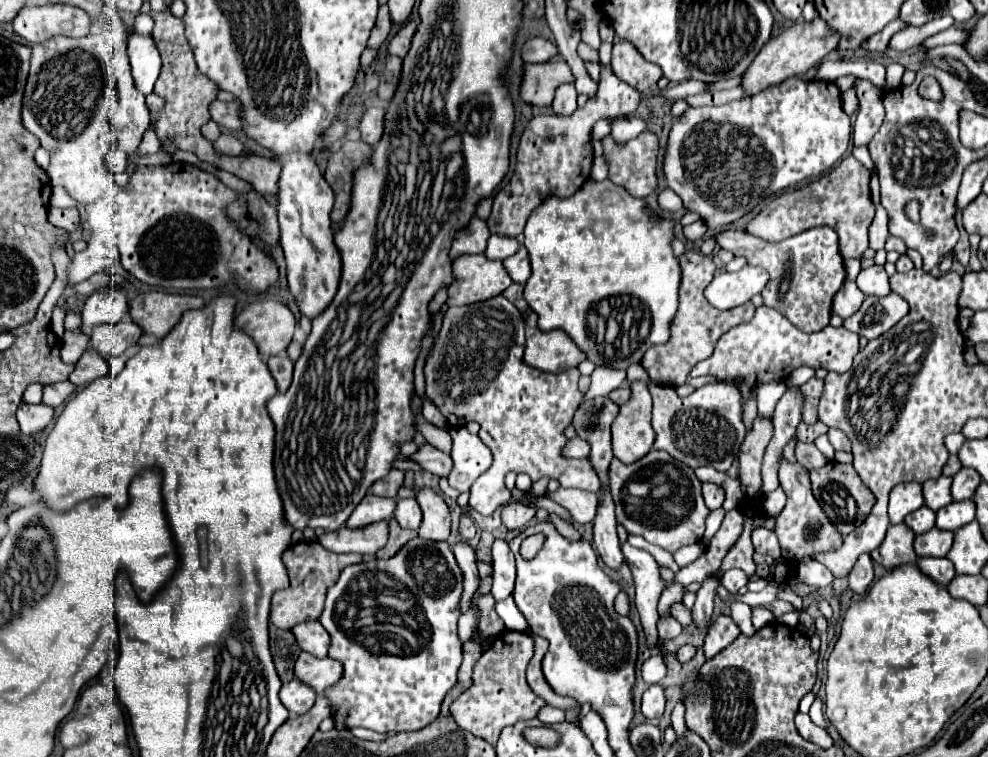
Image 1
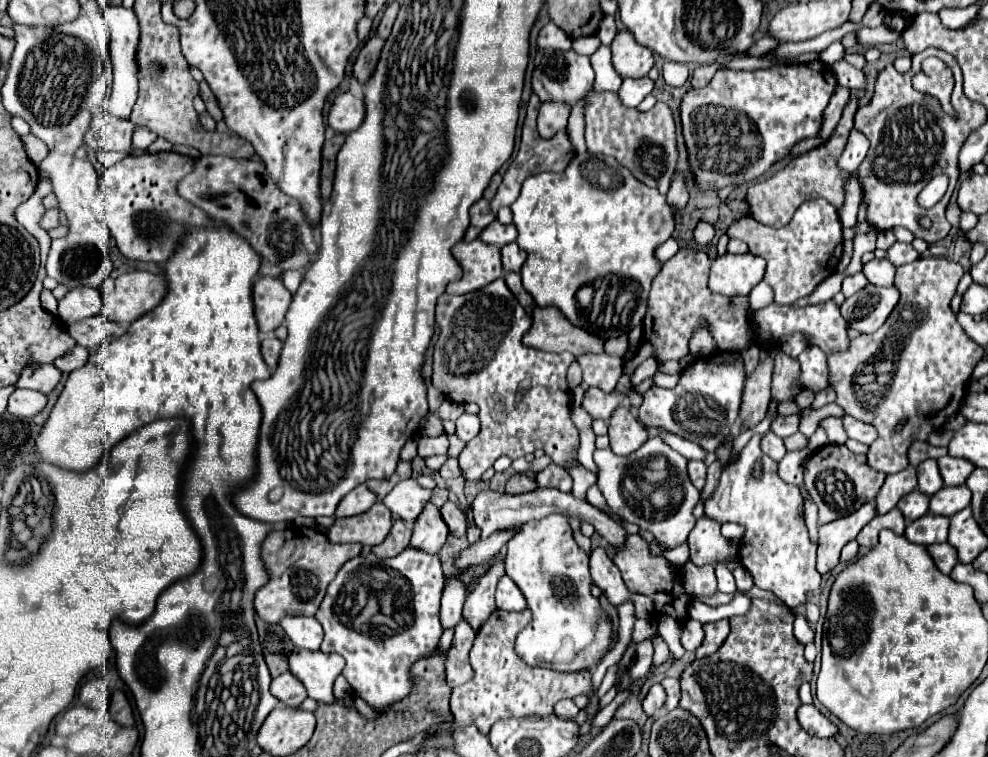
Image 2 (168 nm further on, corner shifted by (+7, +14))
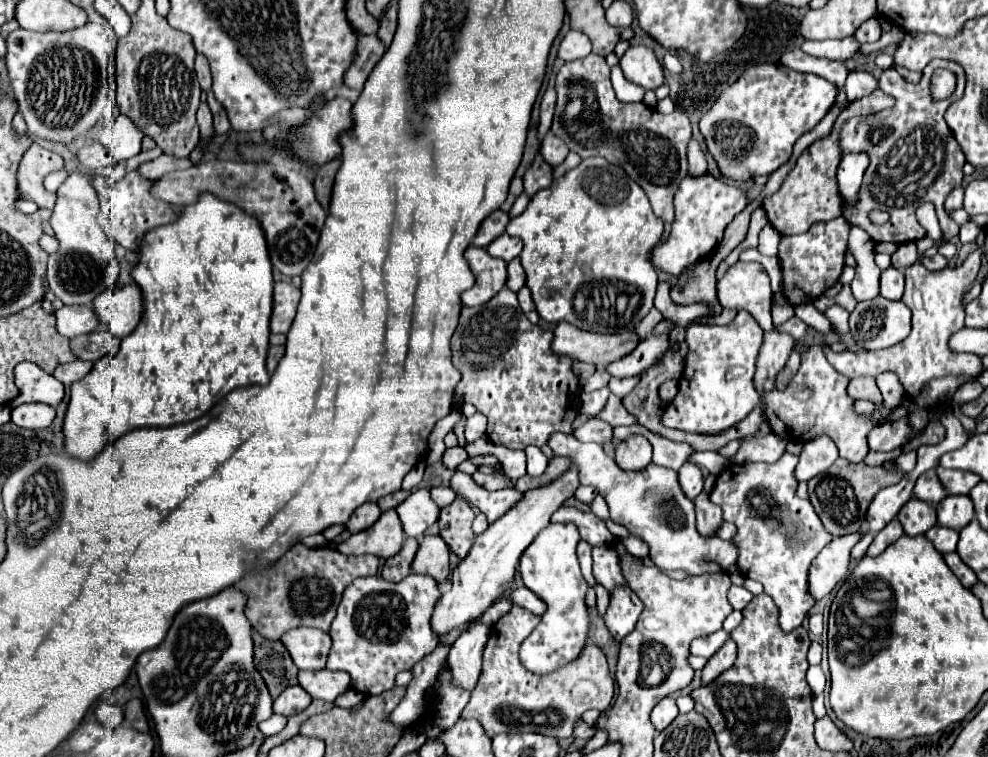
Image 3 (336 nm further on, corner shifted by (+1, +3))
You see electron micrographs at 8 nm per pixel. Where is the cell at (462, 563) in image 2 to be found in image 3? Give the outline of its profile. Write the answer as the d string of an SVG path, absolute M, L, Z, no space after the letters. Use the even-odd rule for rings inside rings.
M569 469L565 475L561 475L557 481L553 481L547 487L533 489L525 493L525 499L519 501L503 519L497 519L497 523L489 525L487 531L475 537L475 543L465 559L459 561L459 565L451 573L451 589L441 595L435 611L433 611L433 627L439 635L449 633L453 627L463 625L467 621L473 621L483 615L491 603L511 587L513 575L519 563L519 555L525 551L525 547L549 525L549 515L553 515L567 497L575 493L579 487L575 469Z

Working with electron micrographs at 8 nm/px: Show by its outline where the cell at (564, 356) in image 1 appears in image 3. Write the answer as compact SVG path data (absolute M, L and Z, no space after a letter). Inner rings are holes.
M565 321L557 323L553 331L551 349L557 355L569 355L575 361L591 363L595 367L607 367L613 361L619 361L637 347L639 339L633 333L619 335L599 335L581 331Z

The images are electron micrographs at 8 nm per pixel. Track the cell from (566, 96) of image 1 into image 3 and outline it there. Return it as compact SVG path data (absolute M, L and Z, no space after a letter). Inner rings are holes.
M549 131L545 135L543 143L541 143L541 155L543 155L543 159L547 163L551 163L551 165L559 165L559 163L563 163L567 153L569 153L569 147L565 145L565 141Z

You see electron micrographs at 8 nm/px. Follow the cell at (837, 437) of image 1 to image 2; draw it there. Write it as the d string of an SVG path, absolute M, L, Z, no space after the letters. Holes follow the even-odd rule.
M845 416L843 424L845 424L845 430L847 430L849 438L859 440L859 442L863 442L867 446L877 438L877 428L873 428L873 424L867 424L867 422L861 422L861 420L853 420L851 416Z

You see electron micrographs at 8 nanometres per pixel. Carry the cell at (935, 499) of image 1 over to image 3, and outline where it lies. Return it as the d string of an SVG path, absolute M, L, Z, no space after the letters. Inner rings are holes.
M931 469L931 471L925 471L919 479L917 479L917 485L913 489L915 497L919 497L921 501L927 501L927 503L933 503L937 505L941 499L945 499L949 493L945 491L945 487L939 483L939 477L937 473Z

